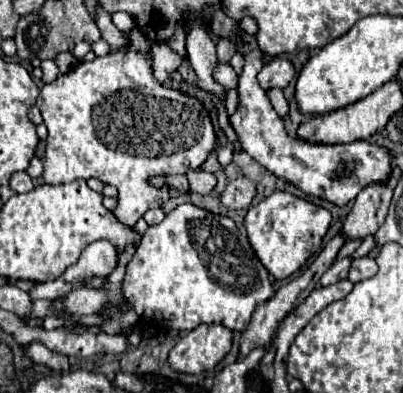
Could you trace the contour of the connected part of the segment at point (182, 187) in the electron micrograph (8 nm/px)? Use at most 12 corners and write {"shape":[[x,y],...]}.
{"shape":[[185,175],[151,177],[153,187],[169,187],[177,193],[189,191]]}

